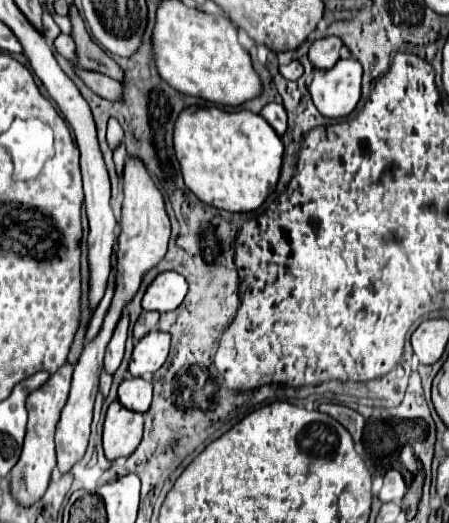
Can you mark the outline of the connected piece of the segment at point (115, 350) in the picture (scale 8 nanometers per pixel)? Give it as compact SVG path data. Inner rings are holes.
M124 312L124 316L120 316L120 324L116 324L116 332L112 334L112 340L108 342L108 348L106 348L104 368L106 368L106 372L108 372L108 374L114 374L114 372L116 372L116 368L120 366L120 362L122 362L128 324L130 324L130 316Z

